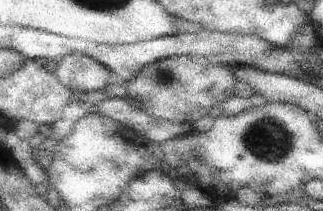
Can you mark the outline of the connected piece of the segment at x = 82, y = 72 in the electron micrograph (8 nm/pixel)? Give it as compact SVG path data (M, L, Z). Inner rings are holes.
M82 52L65 55L54 74L62 85L73 91L98 91L115 80L111 70Z

